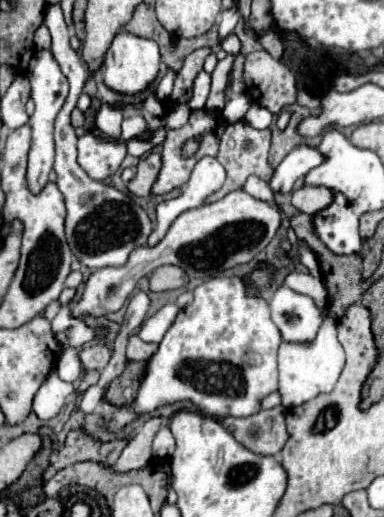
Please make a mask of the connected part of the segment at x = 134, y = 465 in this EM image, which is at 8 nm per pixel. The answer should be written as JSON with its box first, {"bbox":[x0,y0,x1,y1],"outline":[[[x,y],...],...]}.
{"bbox":[114,418,166,474],"outline":[[[150,418],[150,420],[142,422],[136,428],[134,438],[126,444],[118,462],[114,464],[114,472],[122,474],[122,472],[140,470],[140,468],[148,466],[152,460],[152,438],[162,424],[166,424],[166,420],[162,420],[162,418]]]}

